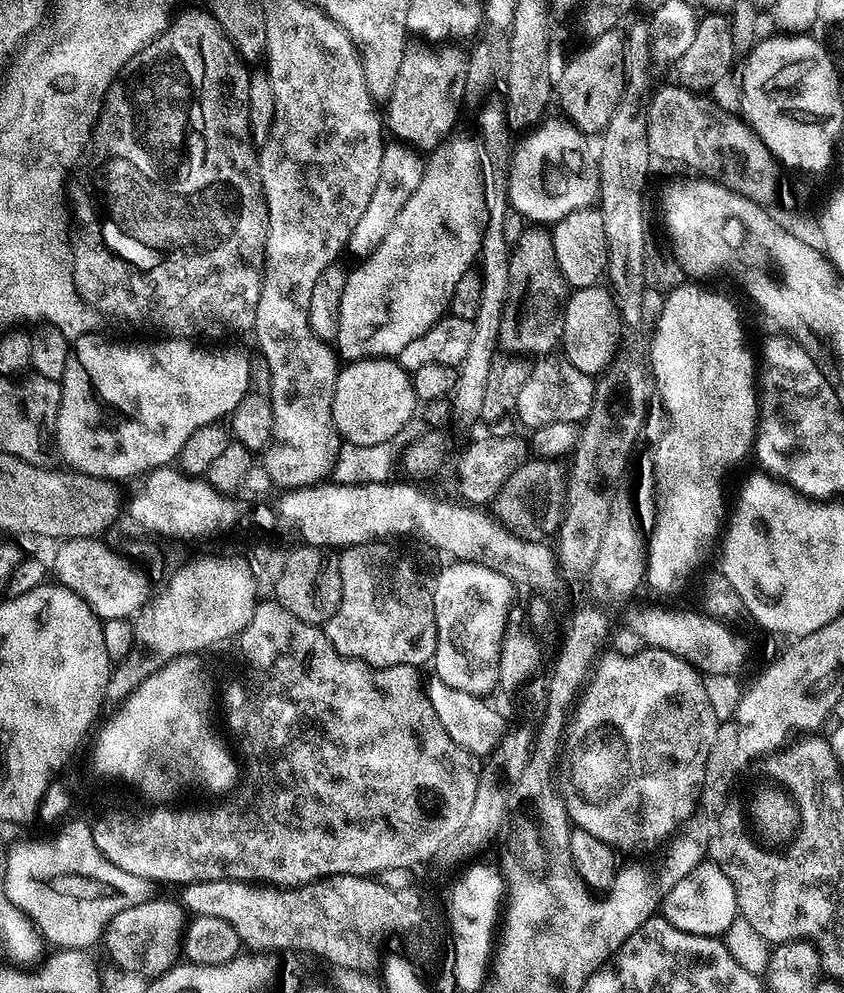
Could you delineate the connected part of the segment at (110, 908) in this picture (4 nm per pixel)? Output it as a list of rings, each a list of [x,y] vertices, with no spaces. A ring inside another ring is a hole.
[[[80,820],[77,824],[68,824],[53,840],[40,842],[31,848],[28,844],[12,844],[8,850],[6,878],[2,882],[2,891],[16,908],[21,908],[36,925],[36,931],[45,941],[48,940],[57,949],[91,949],[91,944],[101,939],[104,926],[118,912],[130,906],[138,906],[150,898],[149,881],[130,874],[101,854],[91,837],[89,821]]]

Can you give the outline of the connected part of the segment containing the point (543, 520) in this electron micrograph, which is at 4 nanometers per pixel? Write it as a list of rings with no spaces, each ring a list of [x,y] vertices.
[[[528,458],[521,462],[512,474],[508,477],[505,484],[502,486],[501,490],[495,496],[490,504],[491,511],[494,513],[497,520],[500,520],[510,531],[514,533],[518,538],[523,540],[534,540],[537,542],[547,541],[549,538],[547,536],[555,537],[560,530],[560,523],[564,521],[564,501],[568,499],[568,478],[566,475],[565,465],[560,465],[561,461],[556,458]]]

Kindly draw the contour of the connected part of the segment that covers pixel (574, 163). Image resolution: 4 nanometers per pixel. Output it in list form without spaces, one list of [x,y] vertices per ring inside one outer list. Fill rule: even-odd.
[[[543,121],[515,149],[508,173],[509,207],[525,221],[550,226],[576,210],[593,207],[600,195],[600,172],[586,150],[585,133],[564,121]]]

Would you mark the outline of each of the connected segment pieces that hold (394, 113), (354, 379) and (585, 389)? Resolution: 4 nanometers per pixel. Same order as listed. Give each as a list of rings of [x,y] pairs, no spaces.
[[[405,53],[398,78],[394,80],[384,104],[384,122],[389,133],[419,151],[432,151],[449,137],[456,118],[451,92],[450,80],[442,76],[442,68],[436,57]]]
[[[373,358],[371,360],[353,360],[345,363],[337,371],[332,387],[332,426],[341,441],[358,446],[371,446],[394,438],[402,426],[415,417],[418,401],[411,387],[411,377],[392,358]]]
[[[556,354],[537,359],[528,369],[528,377],[519,391],[514,413],[515,419],[525,424],[528,430],[550,426],[554,422],[579,425],[588,419],[590,406],[594,402],[596,380],[582,374],[578,366]]]

